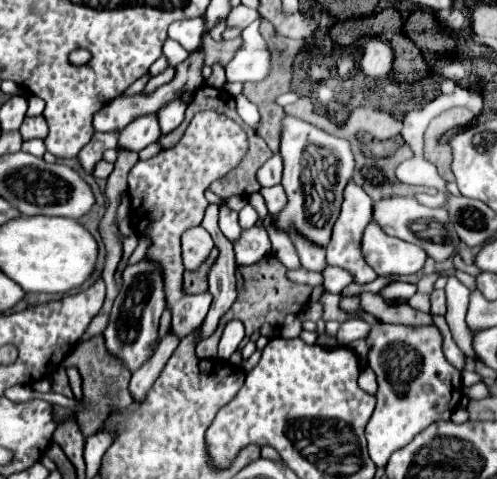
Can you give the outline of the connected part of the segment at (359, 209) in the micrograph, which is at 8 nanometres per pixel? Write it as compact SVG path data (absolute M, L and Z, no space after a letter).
M350 181L344 189L344 203L342 203L342 211L340 211L340 217L334 225L334 233L332 233L332 239L326 247L326 259L328 259L328 265L334 265L334 267L342 267L346 271L352 273L354 277L354 283L370 283L374 281L374 271L368 267L368 263L364 261L362 253L360 253L360 243L362 243L362 233L366 229L366 225L370 223L372 219L372 199L368 197L368 193L356 185L354 181Z

